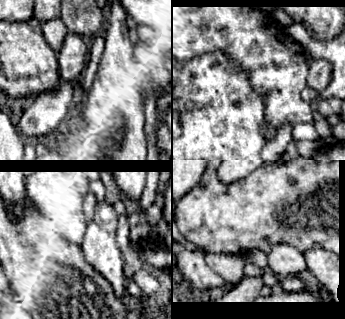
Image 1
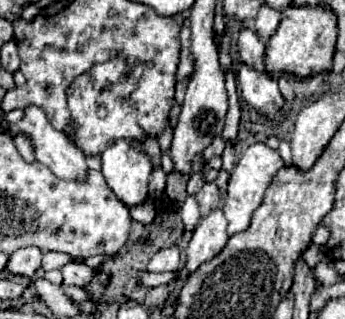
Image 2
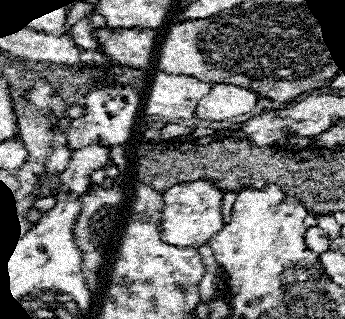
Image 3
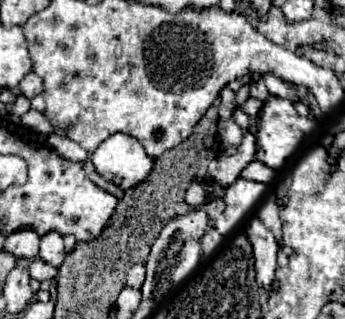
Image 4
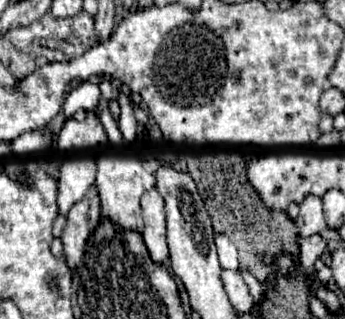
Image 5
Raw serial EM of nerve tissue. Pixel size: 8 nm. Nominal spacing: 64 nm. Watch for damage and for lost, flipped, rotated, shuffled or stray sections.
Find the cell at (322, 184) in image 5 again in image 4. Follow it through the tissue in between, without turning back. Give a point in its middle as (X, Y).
(58, 197)

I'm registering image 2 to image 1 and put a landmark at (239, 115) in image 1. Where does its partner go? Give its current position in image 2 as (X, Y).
(83, 100)

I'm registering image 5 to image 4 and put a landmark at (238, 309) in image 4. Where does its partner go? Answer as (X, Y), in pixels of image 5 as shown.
(96, 305)

